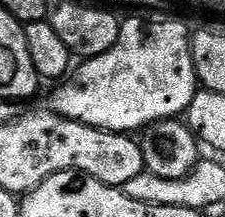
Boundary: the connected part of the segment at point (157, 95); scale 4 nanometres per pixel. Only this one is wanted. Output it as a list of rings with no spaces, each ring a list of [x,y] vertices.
[[[126,17],[121,24],[119,40],[115,40],[115,48],[103,52],[103,56],[84,59],[72,71],[71,77],[58,85],[62,86],[53,94],[52,113],[96,130],[127,135],[144,131],[155,122],[168,122],[184,115],[199,89],[195,64],[191,60],[190,41],[190,27],[181,22],[152,22],[149,18]]]

